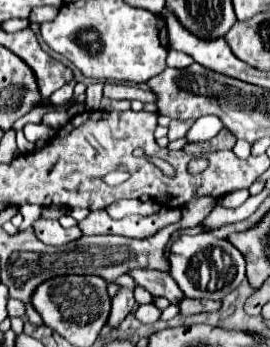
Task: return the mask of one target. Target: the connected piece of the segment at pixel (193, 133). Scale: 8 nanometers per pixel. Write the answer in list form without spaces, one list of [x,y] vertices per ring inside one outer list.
[[[205,115],[205,117],[197,119],[197,123],[189,129],[187,139],[189,139],[191,143],[211,141],[223,127],[225,127],[225,125],[223,125],[223,121],[221,121],[217,115]]]

